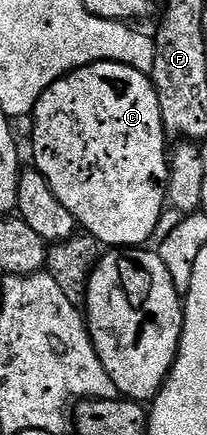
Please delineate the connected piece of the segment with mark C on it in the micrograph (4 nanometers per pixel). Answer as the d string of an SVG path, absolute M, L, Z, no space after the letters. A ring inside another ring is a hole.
M95 62L92 66L86 66L80 70L74 70L72 74L59 78L52 86L41 96L41 100L35 106L33 119L35 118L35 127L31 130L31 150L35 153L34 169L40 170L49 180L49 188L69 208L69 212L75 217L76 223L86 233L92 234L104 247L107 248L139 248L155 234L155 229L159 226L159 217L165 210L165 186L167 181L167 172L169 169L169 135L163 128L161 120L161 104L157 100L155 86L151 83L150 77L144 71L126 66L120 62Z

